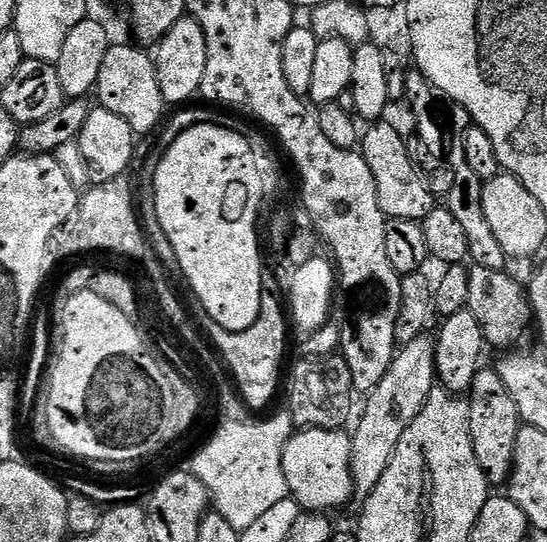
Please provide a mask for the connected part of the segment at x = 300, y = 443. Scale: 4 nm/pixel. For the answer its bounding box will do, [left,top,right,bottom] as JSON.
[283,429,356,512]

